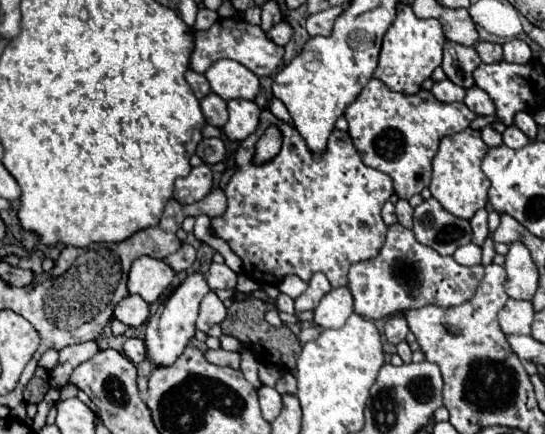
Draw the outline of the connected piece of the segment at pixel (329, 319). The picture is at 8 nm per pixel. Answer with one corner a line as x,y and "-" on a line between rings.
347,287
331,289
315,307
313,323
323,329
339,329
353,313
353,295

